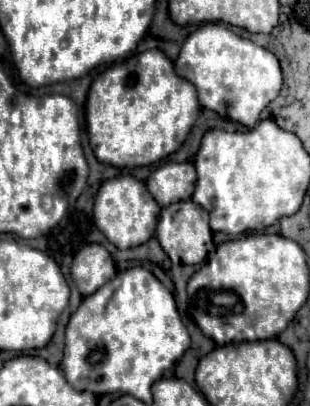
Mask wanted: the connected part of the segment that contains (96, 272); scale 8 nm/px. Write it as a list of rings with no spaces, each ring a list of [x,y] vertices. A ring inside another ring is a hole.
[[[89,243],[77,251],[71,265],[71,277],[81,295],[91,295],[103,283],[115,277],[115,261],[99,243]]]

